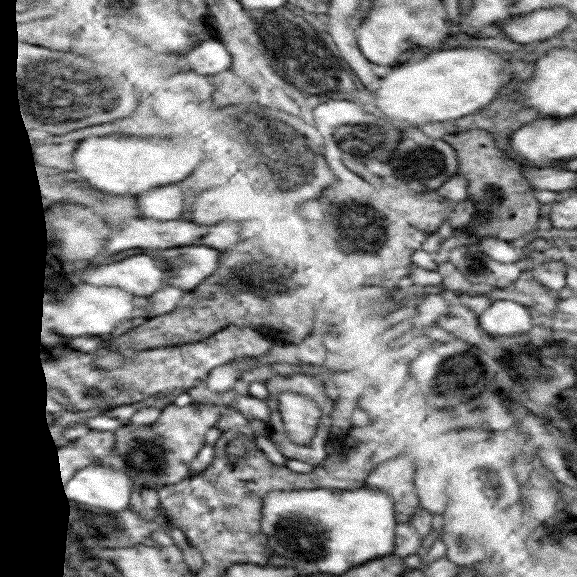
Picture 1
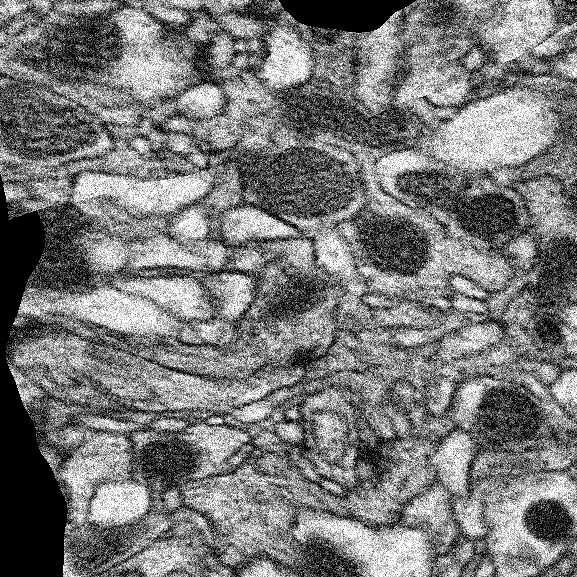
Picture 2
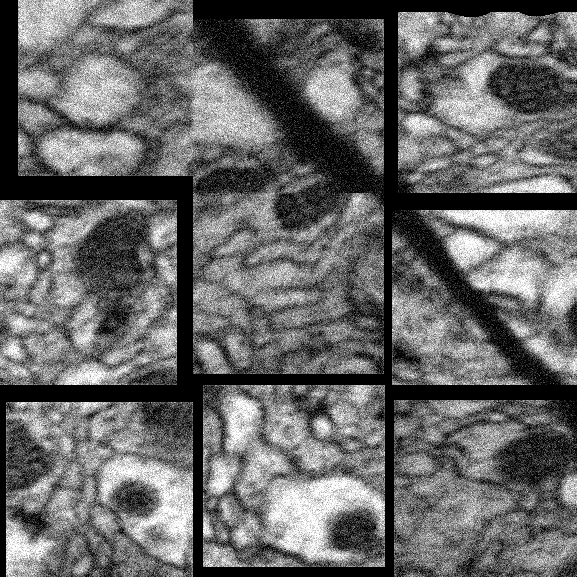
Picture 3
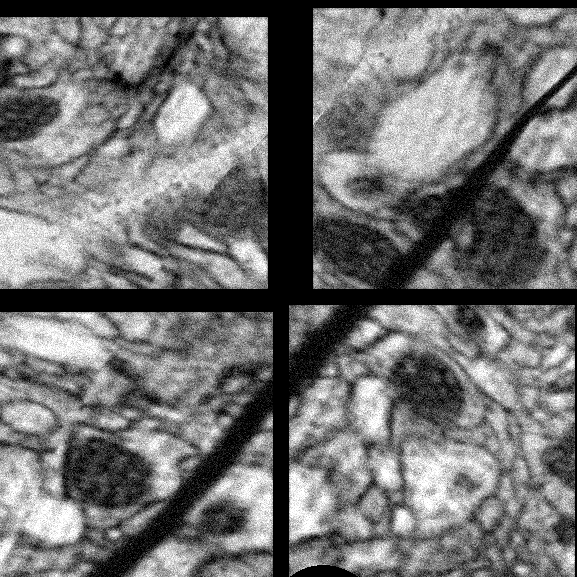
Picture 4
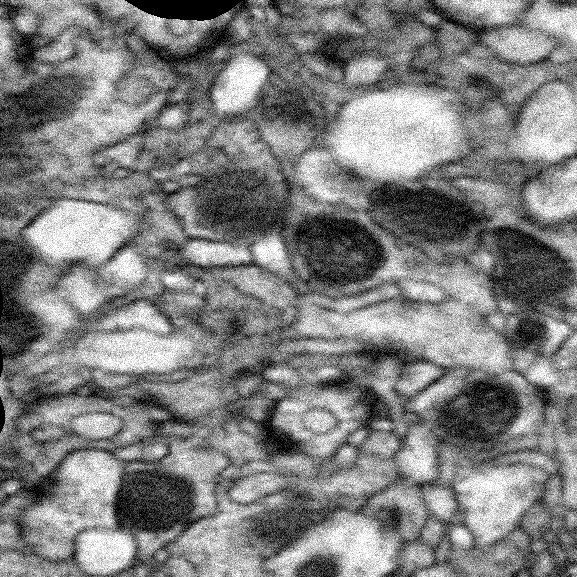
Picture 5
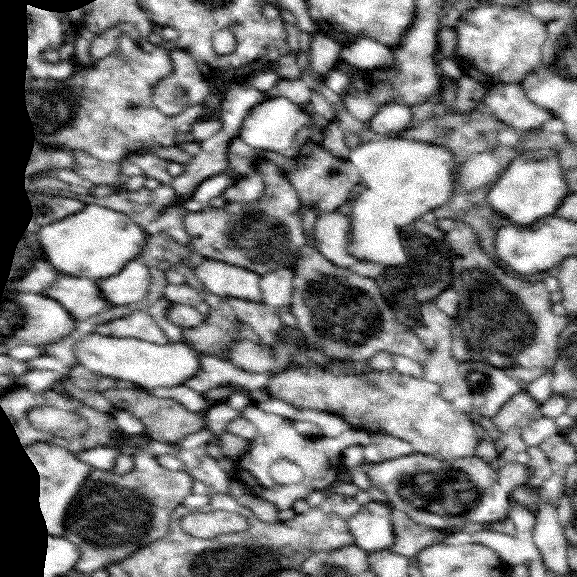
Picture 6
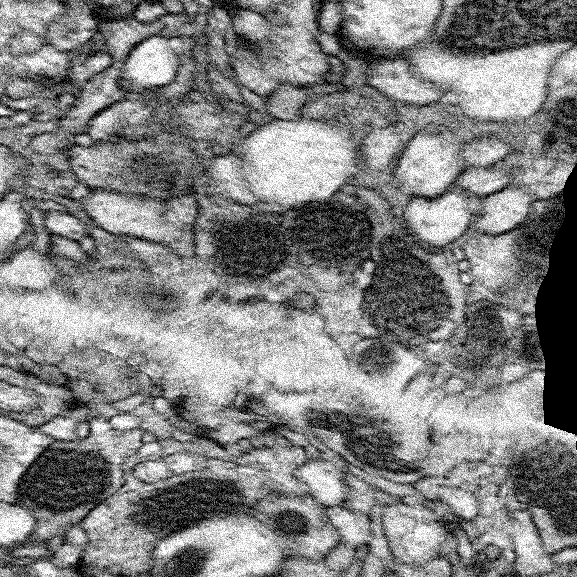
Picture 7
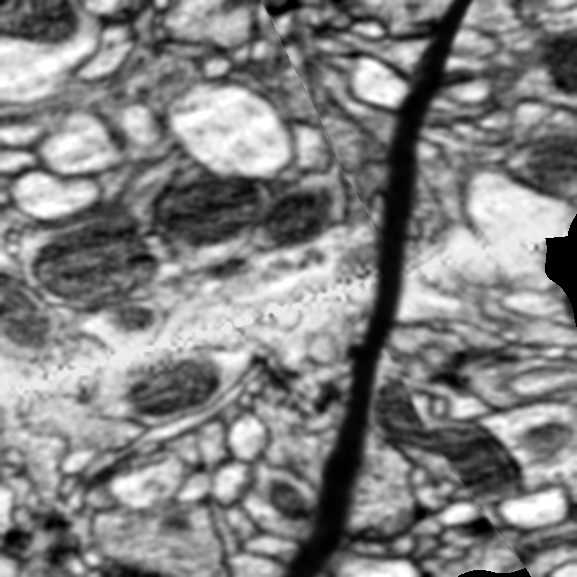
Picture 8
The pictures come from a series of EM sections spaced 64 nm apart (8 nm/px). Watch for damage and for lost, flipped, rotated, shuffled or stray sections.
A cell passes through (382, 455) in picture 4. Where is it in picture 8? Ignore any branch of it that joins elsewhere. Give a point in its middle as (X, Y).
(231, 481)

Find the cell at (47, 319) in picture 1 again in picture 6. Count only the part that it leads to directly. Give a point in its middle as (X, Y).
(149, 365)

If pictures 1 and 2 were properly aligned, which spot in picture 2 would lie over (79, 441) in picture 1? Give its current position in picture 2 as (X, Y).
(87, 447)

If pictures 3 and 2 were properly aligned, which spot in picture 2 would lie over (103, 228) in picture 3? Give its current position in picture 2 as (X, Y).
(570, 246)

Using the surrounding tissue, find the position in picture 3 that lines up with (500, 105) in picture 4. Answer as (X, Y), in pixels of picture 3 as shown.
(186, 87)

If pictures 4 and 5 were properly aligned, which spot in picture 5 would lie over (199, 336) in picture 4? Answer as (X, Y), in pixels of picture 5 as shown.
(218, 346)

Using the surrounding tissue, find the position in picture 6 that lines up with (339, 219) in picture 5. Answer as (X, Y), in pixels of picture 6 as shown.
(351, 284)

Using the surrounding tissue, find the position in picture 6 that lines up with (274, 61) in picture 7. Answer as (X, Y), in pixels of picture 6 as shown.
(385, 84)

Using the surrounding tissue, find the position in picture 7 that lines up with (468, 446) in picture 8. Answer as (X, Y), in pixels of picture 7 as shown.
(60, 464)

